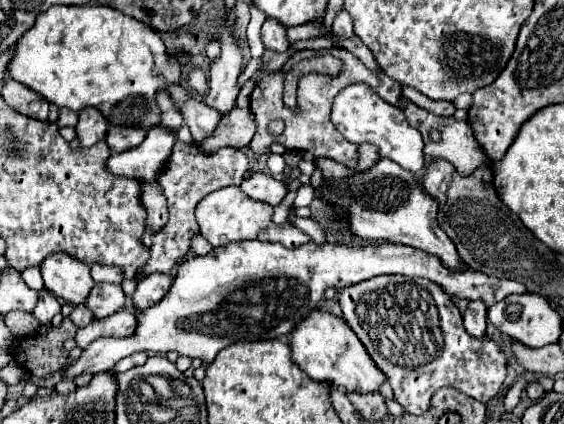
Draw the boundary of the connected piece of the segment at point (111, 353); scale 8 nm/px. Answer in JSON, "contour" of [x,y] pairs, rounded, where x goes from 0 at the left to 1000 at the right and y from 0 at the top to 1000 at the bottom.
{"contour":[[[417,571],[406,580],[378,585],[363,604],[346,604],[328,613],[314,651],[300,679],[300,689],[289,698],[285,712],[271,717],[264,731],[254,731],[243,741],[243,778],[236,792],[222,797],[172,797],[165,811],[158,811],[144,844],[119,873],[119,892],[133,892],[147,877],[154,882],[176,882],[186,873],[197,873],[215,844],[236,835],[236,830],[317,830],[321,840],[353,844],[363,858],[374,858],[388,825],[399,816],[424,807],[424,802],[484,802],[495,792],[505,792],[520,778],[520,769],[541,750],[551,731],[562,726],[562,717],[573,708],[573,693],[580,679],[612,679],[626,675],[633,665],[654,660],[661,651],[676,646],[715,646],[725,656],[757,656],[761,665],[775,665],[796,698],[824,703],[824,708],[853,708],[860,722],[874,722],[888,712],[902,693],[931,693],[931,675],[913,660],[888,660],[874,656],[842,637],[800,637],[789,632],[775,608],[764,599],[754,599],[746,590],[732,590],[729,580],[715,575],[676,575],[676,580],[640,580],[640,585],[619,585],[619,580],[594,580],[594,575],[559,575],[544,571],[530,585],[505,585],[491,571]]]}

